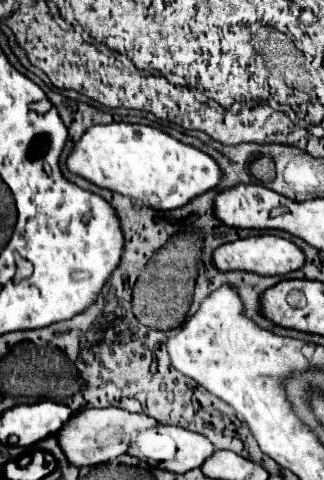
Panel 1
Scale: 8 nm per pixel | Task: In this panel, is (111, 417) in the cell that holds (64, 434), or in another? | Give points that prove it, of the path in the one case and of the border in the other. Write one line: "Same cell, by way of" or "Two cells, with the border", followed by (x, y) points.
Same cell, by way of (88, 427)

